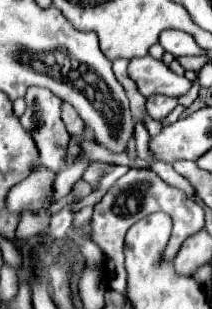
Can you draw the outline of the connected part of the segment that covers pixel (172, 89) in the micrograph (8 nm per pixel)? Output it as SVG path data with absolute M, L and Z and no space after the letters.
M133 57L127 67L127 75L135 81L137 91L147 99L151 95L181 97L191 87L191 81L183 75L175 75L163 61L153 57Z

